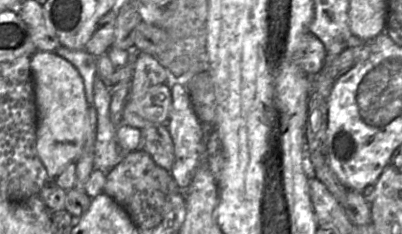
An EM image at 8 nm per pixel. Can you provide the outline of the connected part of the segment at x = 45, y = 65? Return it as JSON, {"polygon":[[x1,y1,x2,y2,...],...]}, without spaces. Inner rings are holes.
{"polygon":[[36,51,31,56,31,71,35,86,37,129,35,148,48,175,56,178,83,152,89,104,83,79,66,59,50,51]]}

